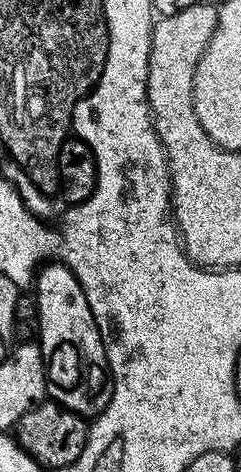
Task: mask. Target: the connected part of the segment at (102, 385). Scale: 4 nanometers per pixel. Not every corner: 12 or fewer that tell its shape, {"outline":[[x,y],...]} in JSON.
{"outline":[[62,263],[33,281],[47,397],[94,419],[111,368],[89,299]]}

